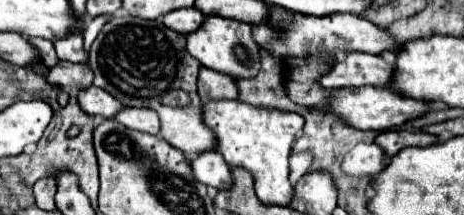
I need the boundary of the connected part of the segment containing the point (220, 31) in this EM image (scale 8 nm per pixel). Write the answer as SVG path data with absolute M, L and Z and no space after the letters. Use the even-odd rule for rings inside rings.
M205 16L203 26L187 36L187 52L205 68L229 74L233 78L255 78L261 70L259 46L255 46L255 40L251 38L251 26L221 16Z

